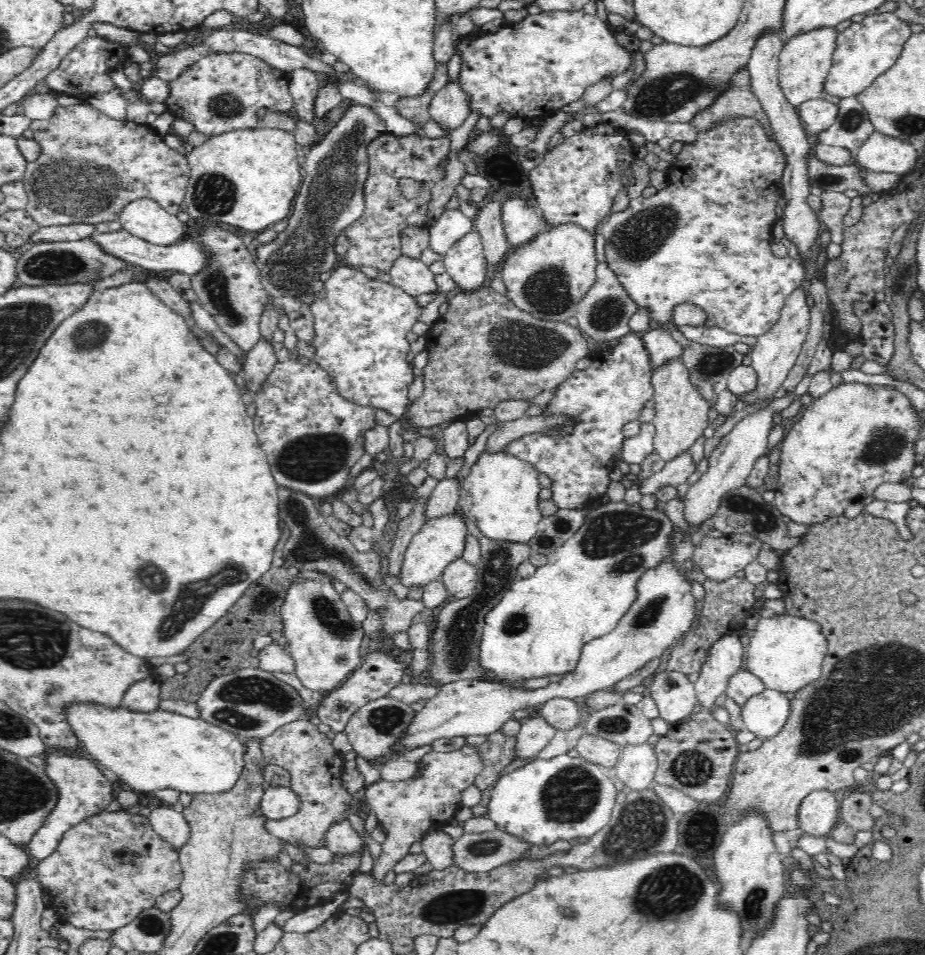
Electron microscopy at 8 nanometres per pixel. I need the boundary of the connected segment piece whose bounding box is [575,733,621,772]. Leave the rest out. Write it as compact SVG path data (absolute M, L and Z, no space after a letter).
M584 733L578 738L575 749L578 756L592 764L603 767L609 772L617 761L620 748L613 742Z

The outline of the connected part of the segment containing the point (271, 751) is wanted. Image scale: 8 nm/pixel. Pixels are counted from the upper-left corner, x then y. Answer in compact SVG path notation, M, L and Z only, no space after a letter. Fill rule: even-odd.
M308 718L294 720L278 726L272 734L259 739L260 748L266 763L282 765L291 776L291 787L300 796L299 809L284 819L271 819L263 822L264 828L280 840L293 846L323 846L323 832L336 819L354 812L356 795L342 788L340 775L344 770L343 755L332 745L326 734L322 734L317 723Z

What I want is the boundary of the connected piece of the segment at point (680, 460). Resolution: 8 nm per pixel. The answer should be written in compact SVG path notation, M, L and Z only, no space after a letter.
M682 452L675 460L670 460L660 472L650 474L648 478L642 478L638 482L638 492L642 496L654 494L660 488L687 484L688 478L694 478L698 475L697 465L694 464L690 452Z

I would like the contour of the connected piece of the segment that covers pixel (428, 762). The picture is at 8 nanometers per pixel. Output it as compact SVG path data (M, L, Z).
M465 742L458 750L438 752L430 750L422 756L418 764L418 774L415 778L406 780L376 780L370 786L361 790L362 797L368 809L372 809L384 830L382 852L374 861L374 868L369 875L376 881L382 882L389 870L404 860L410 854L409 848L418 842L426 829L440 829L454 820L454 810L461 806L462 792L474 783L475 776L483 769L484 761L476 746Z

